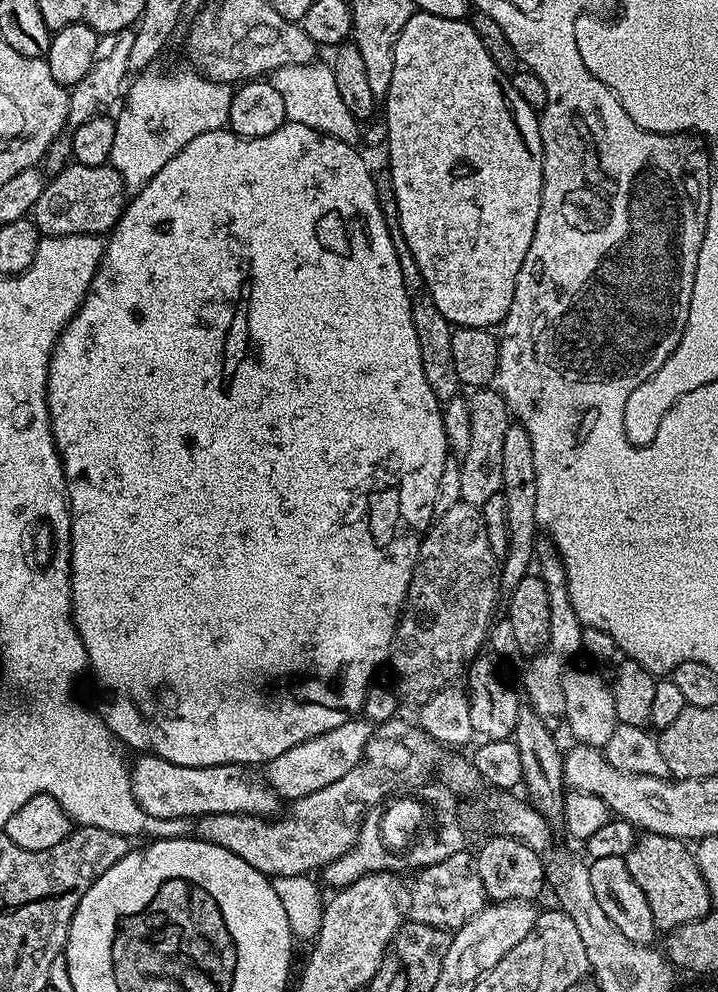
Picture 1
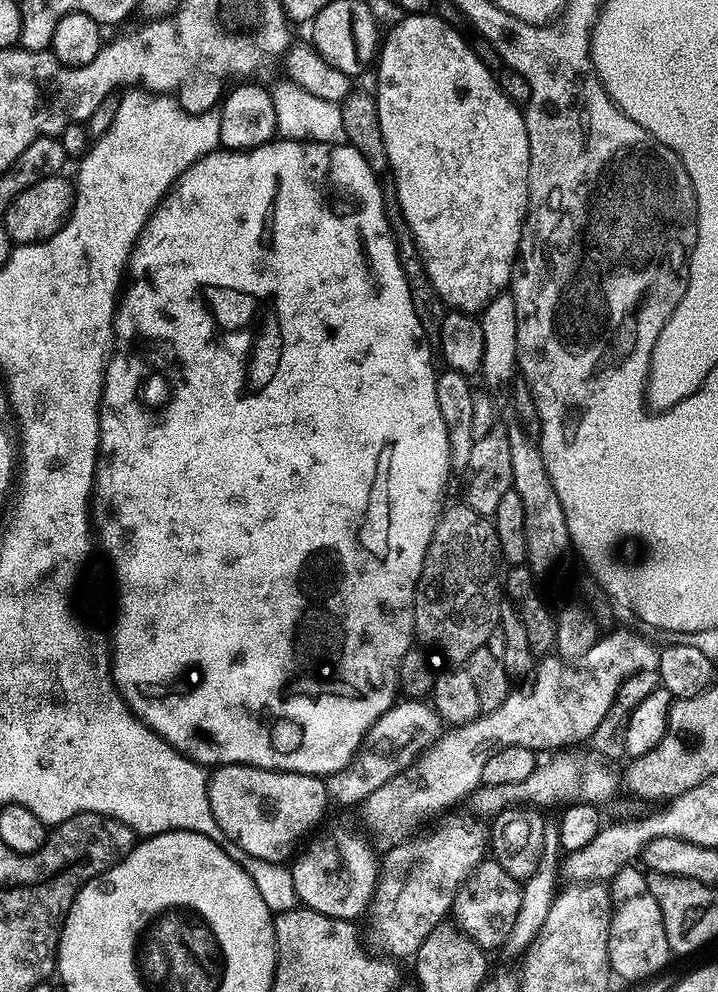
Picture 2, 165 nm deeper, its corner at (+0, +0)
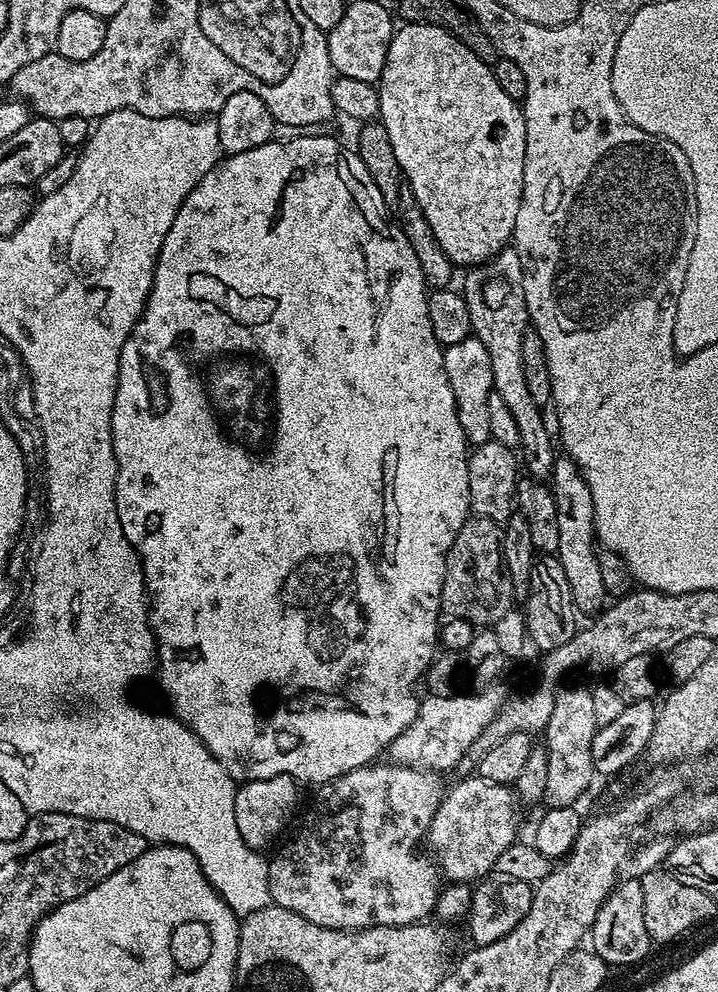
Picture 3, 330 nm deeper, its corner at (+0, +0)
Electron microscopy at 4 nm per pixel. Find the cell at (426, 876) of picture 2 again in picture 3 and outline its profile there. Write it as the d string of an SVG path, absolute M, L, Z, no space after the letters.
M479 774L458 781L449 792L447 789L426 833L427 847L432 847L431 855L443 879L476 882L487 877L496 867L498 854L517 843L516 808L516 794L509 785L486 782Z

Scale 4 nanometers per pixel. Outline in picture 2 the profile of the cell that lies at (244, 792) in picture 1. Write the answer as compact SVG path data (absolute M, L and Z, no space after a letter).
M222 764L213 772L216 773L208 776L208 798L214 822L222 830L229 845L246 850L246 854L262 862L284 864L297 851L295 840L303 841L313 831L311 828L323 818L324 811L330 808L328 787L318 776L272 772L268 768L251 768L249 764Z

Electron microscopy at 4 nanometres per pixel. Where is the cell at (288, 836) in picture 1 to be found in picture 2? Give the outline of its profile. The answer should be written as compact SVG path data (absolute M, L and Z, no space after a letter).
M613 630L601 635L596 645L579 662L569 662L560 659L555 654L549 654L535 665L532 689L529 692L509 691L506 702L498 706L498 710L483 713L474 722L457 724L441 731L431 745L408 768L402 769L396 776L390 778L374 794L370 794L363 804L359 805L360 820L364 823L367 839L377 849L387 850L403 844L413 835L412 831L423 822L427 816L440 812L450 804L456 803L463 796L471 797L476 789L481 787L482 765L486 758L494 754L494 750L502 750L506 746L526 746L537 754L543 754L547 748L564 750L569 746L591 741L594 730L598 730L598 722L606 718L606 714L616 704L618 686L625 677L638 670L655 668L658 659L657 649L644 636L636 632L620 632Z

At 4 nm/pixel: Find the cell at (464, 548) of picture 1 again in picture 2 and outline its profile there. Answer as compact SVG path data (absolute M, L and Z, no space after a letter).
M463 502L445 507L440 513L430 546L426 550L424 569L420 583L416 586L416 631L415 639L421 645L433 644L449 660L449 665L467 665L474 650L487 645L490 634L500 626L500 605L506 592L506 576L500 572L500 564L505 563L498 542L495 523L489 517L478 514Z

